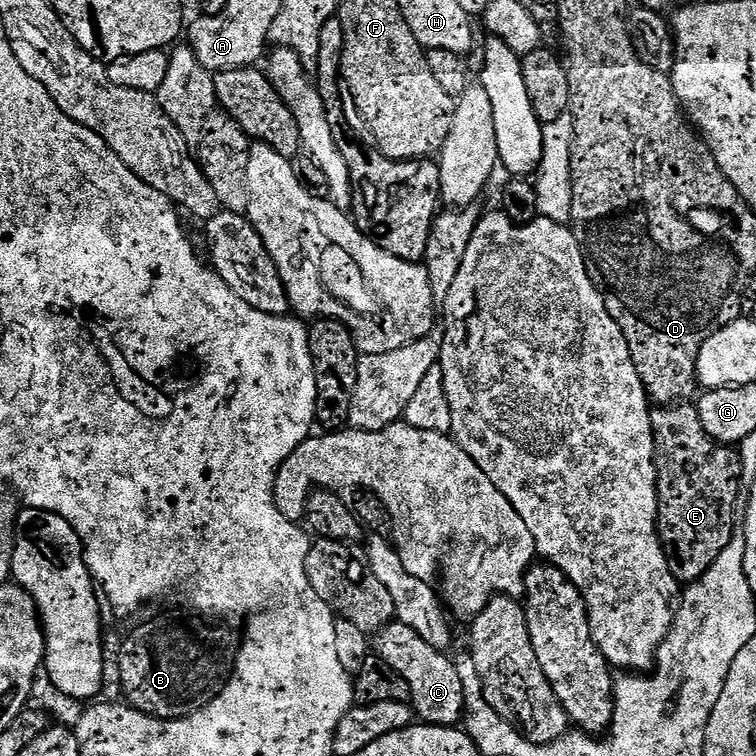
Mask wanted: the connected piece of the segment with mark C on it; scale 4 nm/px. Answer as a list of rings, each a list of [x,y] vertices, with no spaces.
[[[399,622],[387,624],[381,632],[375,633],[374,640],[376,640],[375,655],[390,662],[390,666],[394,666],[394,670],[398,670],[398,674],[402,674],[402,678],[406,678],[406,686],[410,686],[412,695],[410,703],[415,715],[423,723],[454,728],[463,721],[464,687],[462,678],[458,678],[455,663],[451,659],[448,661],[449,657],[445,653],[430,646],[430,642],[424,641],[423,638],[418,638],[418,634],[414,634],[414,630],[410,630],[410,626]]]

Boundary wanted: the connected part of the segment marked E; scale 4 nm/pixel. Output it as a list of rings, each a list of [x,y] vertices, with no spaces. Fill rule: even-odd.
[[[681,402],[671,406],[660,406],[652,414],[652,433],[656,439],[656,489],[658,490],[658,518],[656,531],[660,534],[660,542],[668,554],[668,565],[674,578],[681,585],[693,584],[710,566],[714,566],[714,558],[726,550],[731,542],[734,529],[738,524],[736,507],[741,507],[742,492],[740,484],[744,480],[744,467],[740,461],[739,451],[727,444],[719,444],[714,438],[702,430],[702,418],[698,418],[695,403]]]

